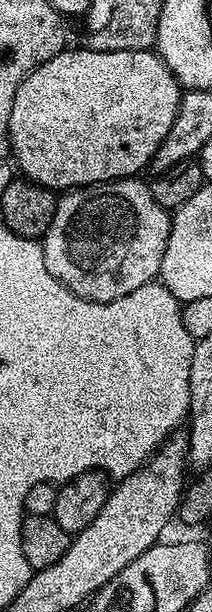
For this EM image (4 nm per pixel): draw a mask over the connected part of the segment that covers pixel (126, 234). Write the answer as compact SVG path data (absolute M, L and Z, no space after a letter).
M140 178L109 180L107 184L90 184L86 190L68 190L57 199L52 225L42 237L46 270L82 298L94 302L117 300L159 277L171 229L169 209L152 197L151 187Z

